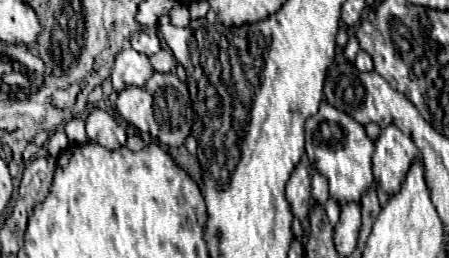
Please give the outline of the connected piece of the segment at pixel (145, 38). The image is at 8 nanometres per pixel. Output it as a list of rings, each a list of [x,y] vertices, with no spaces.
[[[147,28],[147,30],[139,30],[131,36],[131,46],[141,52],[141,54],[147,54],[147,56],[153,56],[161,50],[161,42],[159,42],[159,36],[157,36],[157,30],[155,28]]]

